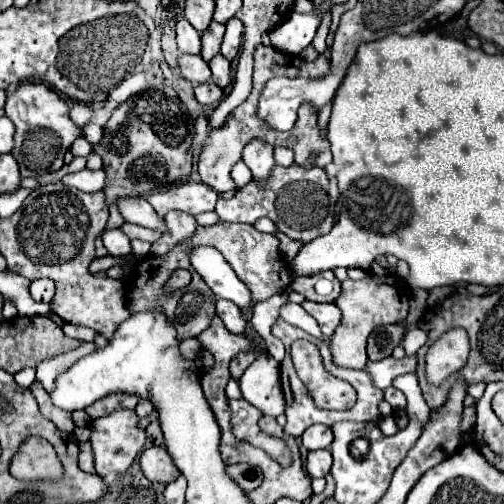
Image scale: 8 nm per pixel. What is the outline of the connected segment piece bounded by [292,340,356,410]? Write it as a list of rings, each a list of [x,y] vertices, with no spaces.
[[[296,340],[292,344],[292,360],[298,378],[310,388],[310,396],[314,398],[316,406],[328,410],[346,410],[354,406],[354,388],[326,372],[322,356],[312,342]]]

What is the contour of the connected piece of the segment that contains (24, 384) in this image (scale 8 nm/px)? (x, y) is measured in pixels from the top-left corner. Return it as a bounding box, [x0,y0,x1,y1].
[14,368,36,388]

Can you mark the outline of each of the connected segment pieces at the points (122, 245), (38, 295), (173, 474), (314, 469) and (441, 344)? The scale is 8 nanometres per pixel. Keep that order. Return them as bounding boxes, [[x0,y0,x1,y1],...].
[[102,228,132,258],[30,280,55,303],[140,446,180,484],[306,450,332,478],[426,328,469,386]]

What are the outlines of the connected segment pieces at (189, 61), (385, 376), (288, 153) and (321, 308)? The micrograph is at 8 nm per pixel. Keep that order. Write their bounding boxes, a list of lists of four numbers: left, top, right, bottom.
[[178,54,210,84],[364,356,416,388],[274,148,294,166],[302,302,340,338]]

